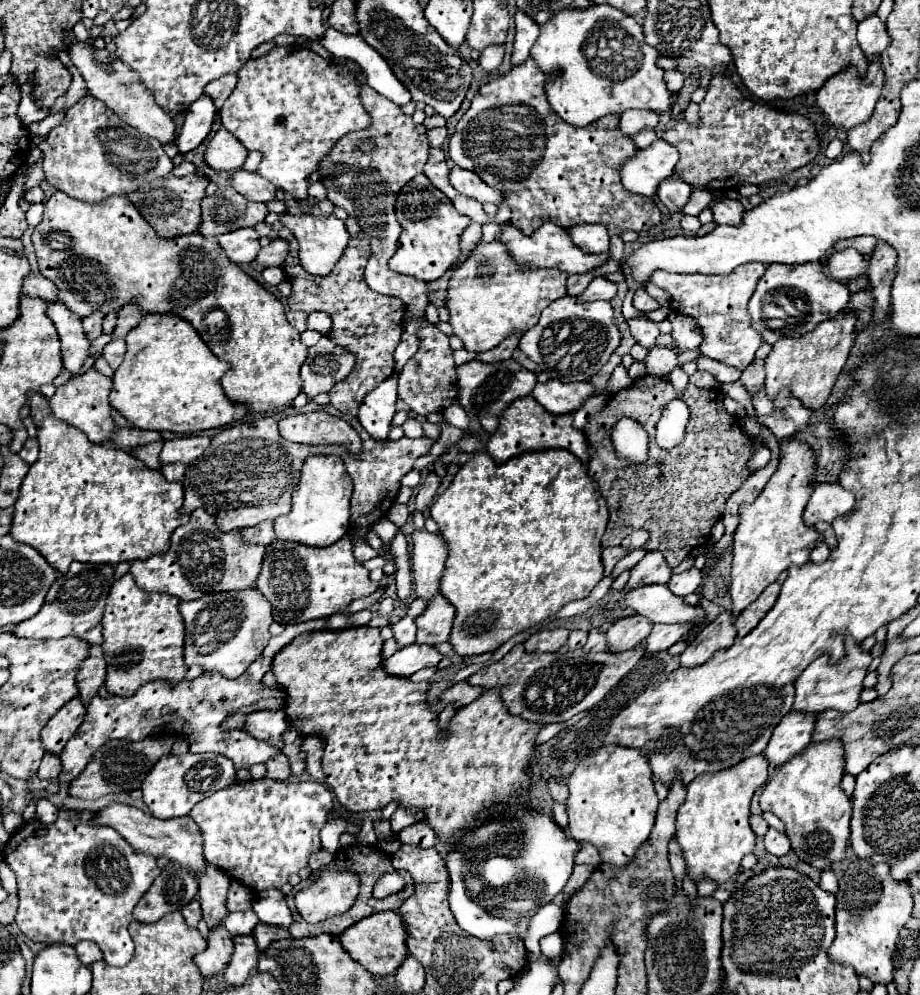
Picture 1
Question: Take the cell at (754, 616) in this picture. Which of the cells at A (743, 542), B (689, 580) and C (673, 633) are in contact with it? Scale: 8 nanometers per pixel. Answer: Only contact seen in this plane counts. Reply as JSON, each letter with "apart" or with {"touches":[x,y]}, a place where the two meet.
{"A":{"touches":[755,599]},"B":"apart","C":"apart"}

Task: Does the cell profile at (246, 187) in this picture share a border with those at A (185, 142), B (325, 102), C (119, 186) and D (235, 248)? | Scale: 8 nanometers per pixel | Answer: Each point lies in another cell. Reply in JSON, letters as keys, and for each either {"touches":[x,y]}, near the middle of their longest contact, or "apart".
{"A":"apart","B":{"touches":[266,179]},"C":"apart","D":"apart"}

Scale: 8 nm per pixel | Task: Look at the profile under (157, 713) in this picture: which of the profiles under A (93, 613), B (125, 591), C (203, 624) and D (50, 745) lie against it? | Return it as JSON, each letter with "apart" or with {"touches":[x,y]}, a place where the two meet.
{"A":"apart","B":{"touches":[149,682]},"C":{"touches":[232,678]},"D":{"touches":[76,732]}}

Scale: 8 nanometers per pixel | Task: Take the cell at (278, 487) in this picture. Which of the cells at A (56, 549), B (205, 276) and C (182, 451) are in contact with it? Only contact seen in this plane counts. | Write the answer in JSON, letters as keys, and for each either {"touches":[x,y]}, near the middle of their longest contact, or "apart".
{"A":{"touches":[182,500]},"B":{"touches":[268,414]},"C":{"touches":[200,454]}}

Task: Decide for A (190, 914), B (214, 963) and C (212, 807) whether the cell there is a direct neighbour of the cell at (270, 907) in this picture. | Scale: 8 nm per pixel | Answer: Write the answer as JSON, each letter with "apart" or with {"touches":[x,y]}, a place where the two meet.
{"A":"apart","B":"apart","C":{"touches":[266,890]}}

